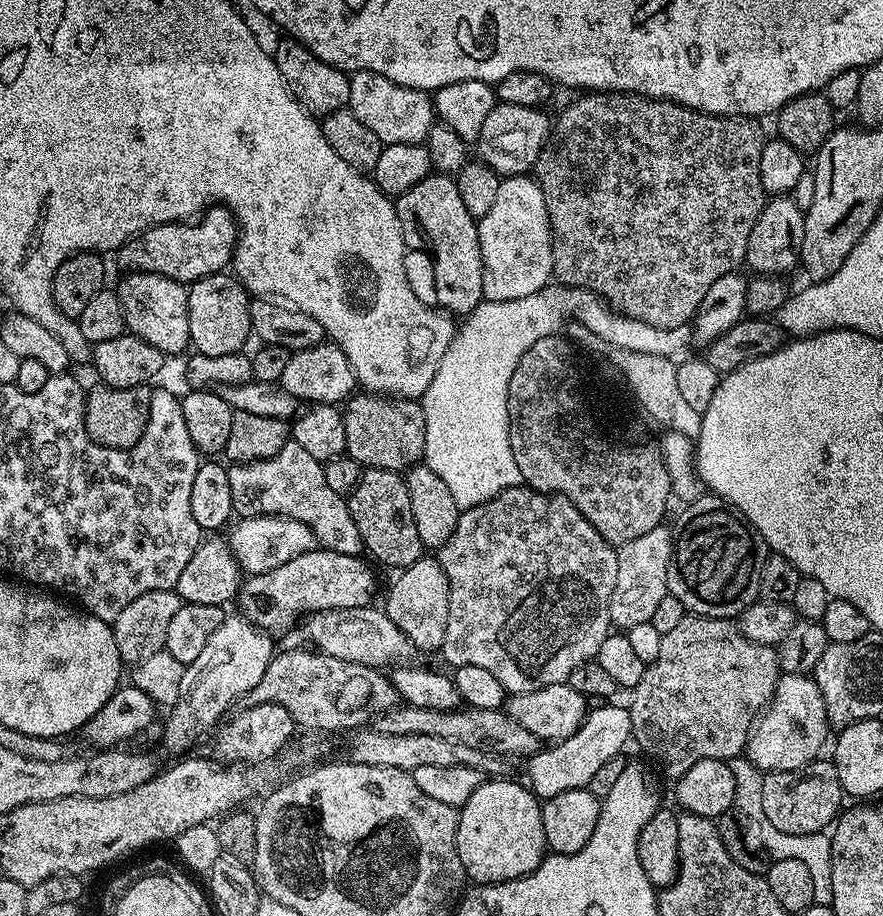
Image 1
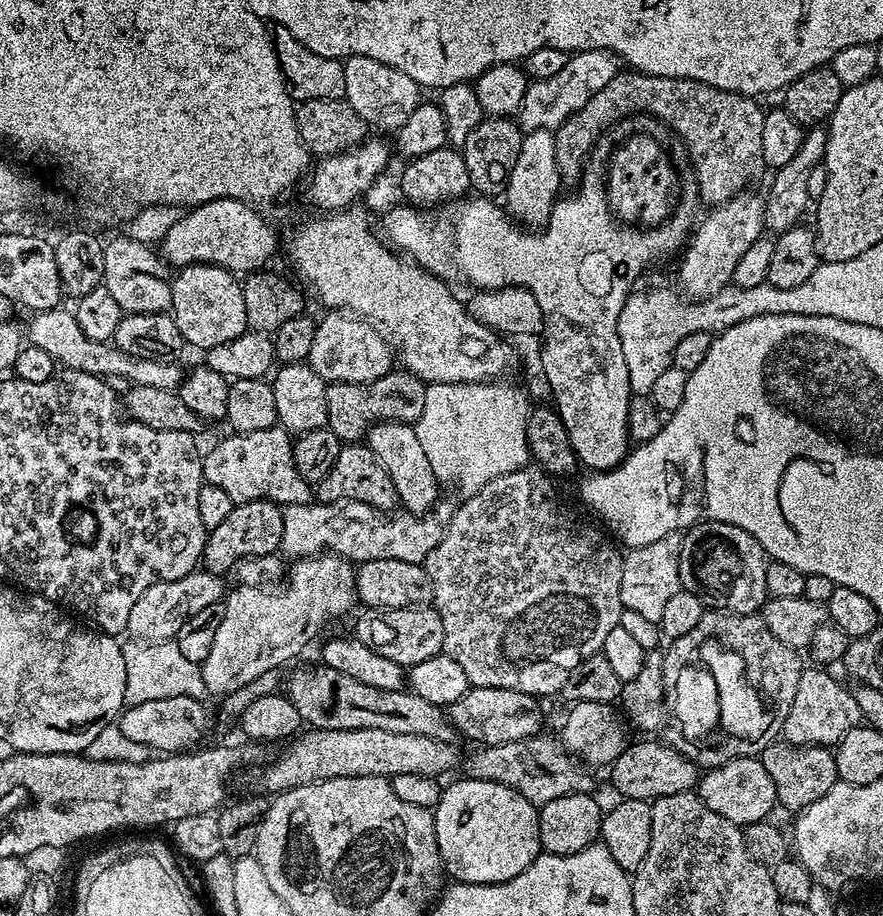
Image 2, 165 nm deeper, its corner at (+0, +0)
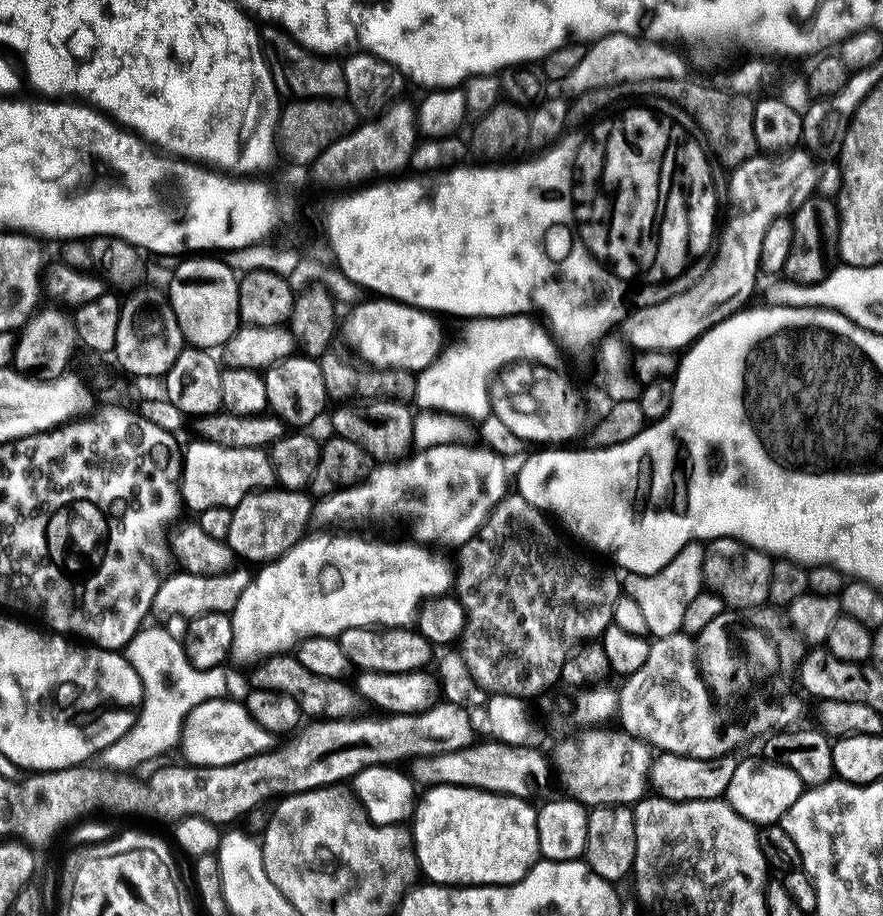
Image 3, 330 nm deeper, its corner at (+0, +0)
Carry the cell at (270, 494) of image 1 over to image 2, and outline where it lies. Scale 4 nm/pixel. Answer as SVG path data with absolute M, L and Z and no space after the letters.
M282 427L254 430L239 434L228 434L225 440L220 440L209 452L202 456L204 479L207 483L221 487L222 491L232 499L233 505L249 504L255 500L270 500L274 504L311 504L314 500L313 485L308 483L302 474L298 474L298 466L294 466L293 437Z

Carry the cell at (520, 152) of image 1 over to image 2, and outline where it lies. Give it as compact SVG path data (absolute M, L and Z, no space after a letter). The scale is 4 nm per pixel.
M600 48L569 55L566 66L562 66L562 70L554 74L554 78L529 83L526 98L518 113L521 129L528 132L559 129L575 112L582 110L582 106L586 106L586 102L590 102L590 98L594 98L594 94L598 94L602 86L606 86L618 75L616 64L618 65L617 57Z

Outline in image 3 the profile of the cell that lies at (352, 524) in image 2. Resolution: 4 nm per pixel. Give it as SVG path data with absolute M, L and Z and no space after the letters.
M472 442L435 444L432 448L413 451L407 458L377 463L371 478L353 484L350 488L343 488L341 492L333 492L331 496L317 499L310 516L320 526L344 526L347 525L344 524L347 520L364 520L367 516L412 515L414 519L420 520L419 539L425 545L437 546L436 544L446 542L463 546L475 536L494 506L509 492L510 468L508 472L498 453L491 452L488 448L475 448Z

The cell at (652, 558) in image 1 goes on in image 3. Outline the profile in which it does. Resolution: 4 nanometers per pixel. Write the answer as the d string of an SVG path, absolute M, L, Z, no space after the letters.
M699 543L687 544L666 566L654 574L627 573L622 580L623 595L634 598L648 627L648 636L655 638L674 634L682 629L682 617L687 607L705 587L704 548Z

